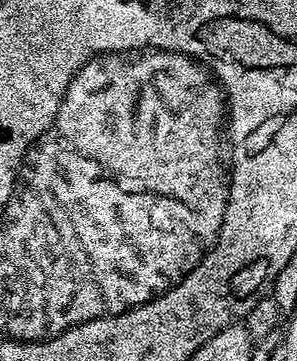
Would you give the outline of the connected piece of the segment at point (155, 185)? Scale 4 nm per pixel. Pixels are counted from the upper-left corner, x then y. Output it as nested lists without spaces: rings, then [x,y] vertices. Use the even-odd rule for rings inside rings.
[[[146,41],[144,44],[122,50],[108,48],[106,59],[102,57],[102,65],[94,65],[100,57],[100,53],[95,53],[94,57],[88,58],[85,64],[76,67],[76,72],[69,78],[65,86],[68,91],[68,99],[63,94],[60,96],[60,105],[58,117],[54,124],[55,130],[60,130],[60,135],[69,143],[73,152],[79,153],[85,159],[93,159],[96,166],[105,172],[113,171],[116,175],[121,175],[124,179],[129,179],[132,183],[137,183],[137,188],[143,189],[145,192],[161,195],[162,197],[170,197],[174,201],[182,201],[182,205],[186,205],[190,209],[194,209],[203,215],[211,215],[213,217],[223,217],[228,214],[230,209],[230,201],[228,201],[228,171],[226,165],[230,159],[226,159],[226,149],[228,145],[236,139],[238,134],[235,118],[235,107],[233,107],[233,96],[220,81],[218,73],[214,69],[196,65],[192,61],[190,50],[187,50],[181,44],[170,44],[167,41],[154,42]]]

